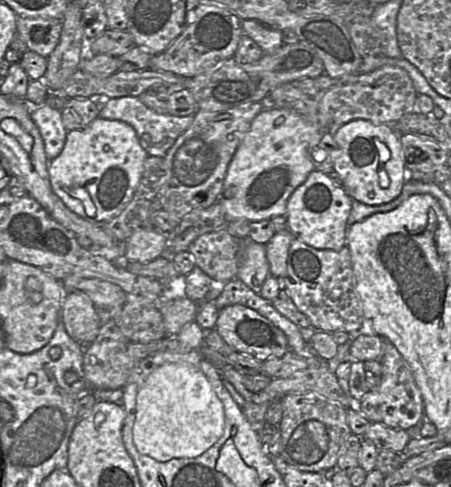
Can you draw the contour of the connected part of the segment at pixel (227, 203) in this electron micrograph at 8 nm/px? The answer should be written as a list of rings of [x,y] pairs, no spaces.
[[[282,108],[262,110],[254,118],[228,165],[219,197],[226,222],[256,222],[286,216],[289,197],[314,170],[310,150],[317,146],[323,135],[295,111]]]

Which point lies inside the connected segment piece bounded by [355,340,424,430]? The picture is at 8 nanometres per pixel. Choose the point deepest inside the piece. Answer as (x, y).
(397, 402)

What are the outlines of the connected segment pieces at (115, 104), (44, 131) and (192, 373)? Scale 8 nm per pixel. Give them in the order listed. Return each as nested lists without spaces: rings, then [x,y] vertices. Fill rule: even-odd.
[[[139,97],[105,98],[97,102],[101,106],[99,117],[120,120],[131,125],[135,129],[140,145],[149,156],[164,158],[177,138],[191,125],[194,118],[194,115],[179,117],[169,113],[157,113],[147,107]]]
[[[51,103],[43,104],[32,111],[31,119],[40,131],[48,160],[55,159],[61,153],[67,135],[60,109]]]
[[[162,364],[148,375],[138,389],[133,443],[139,453],[156,461],[200,456],[222,436],[224,425],[221,400],[204,373],[193,364]]]

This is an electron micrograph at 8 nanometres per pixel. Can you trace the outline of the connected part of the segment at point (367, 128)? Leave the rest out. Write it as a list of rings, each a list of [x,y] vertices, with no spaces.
[[[354,120],[343,125],[333,139],[336,143],[333,171],[338,174],[351,198],[366,205],[379,206],[400,195],[407,180],[407,170],[401,142],[393,125]]]

